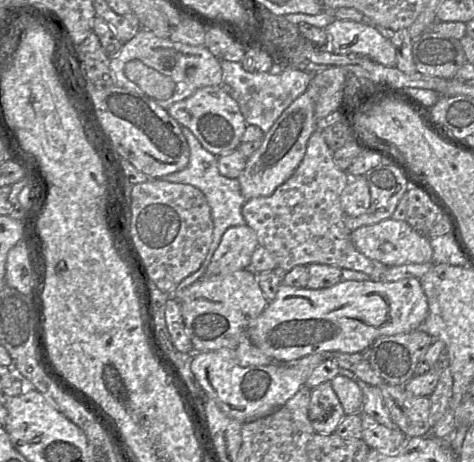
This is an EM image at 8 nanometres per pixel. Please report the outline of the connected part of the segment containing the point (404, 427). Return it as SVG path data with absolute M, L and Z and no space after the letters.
M387 383L379 389L391 419L407 438L430 434L430 396L413 396L403 386Z

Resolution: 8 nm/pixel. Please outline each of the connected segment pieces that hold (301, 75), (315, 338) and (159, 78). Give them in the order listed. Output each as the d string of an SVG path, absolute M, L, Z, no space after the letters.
M220 60L222 83L228 84L230 96L238 103L247 125L256 125L266 133L283 111L303 94L314 73L297 68L284 68L279 74L269 72L247 72L240 62Z
M405 278L396 282L340 281L332 287L316 290L294 288L282 283L275 299L269 302L264 311L250 323L248 337L274 363L293 362L322 352L364 353L379 337L419 329L428 312L427 297L417 278Z
M139 60L129 61L125 65L125 75L130 81L137 84L147 96L155 99L169 99L176 88L175 82L171 78L146 66Z

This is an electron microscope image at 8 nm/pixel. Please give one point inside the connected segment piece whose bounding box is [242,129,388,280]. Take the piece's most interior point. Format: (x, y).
(301, 223)

